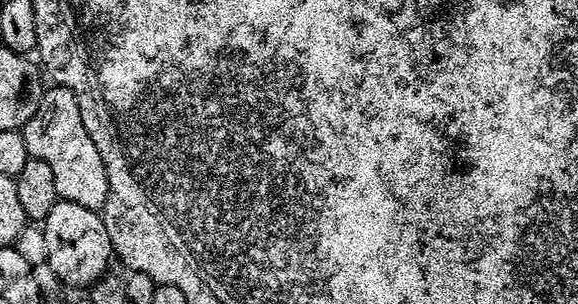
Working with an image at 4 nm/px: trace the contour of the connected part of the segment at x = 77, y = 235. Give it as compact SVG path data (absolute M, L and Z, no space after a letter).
M58 199L55 207L51 207L51 215L43 222L43 228L47 239L48 272L53 272L63 284L89 287L105 276L110 268L109 260L114 260L115 254L105 218L98 210Z

